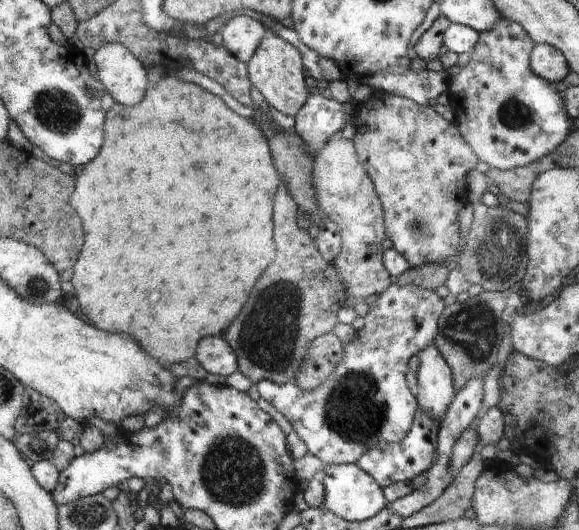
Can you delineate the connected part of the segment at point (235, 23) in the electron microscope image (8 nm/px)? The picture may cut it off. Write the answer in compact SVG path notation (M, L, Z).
M234 16L221 28L224 47L244 63L249 62L264 38L263 24L249 16Z

